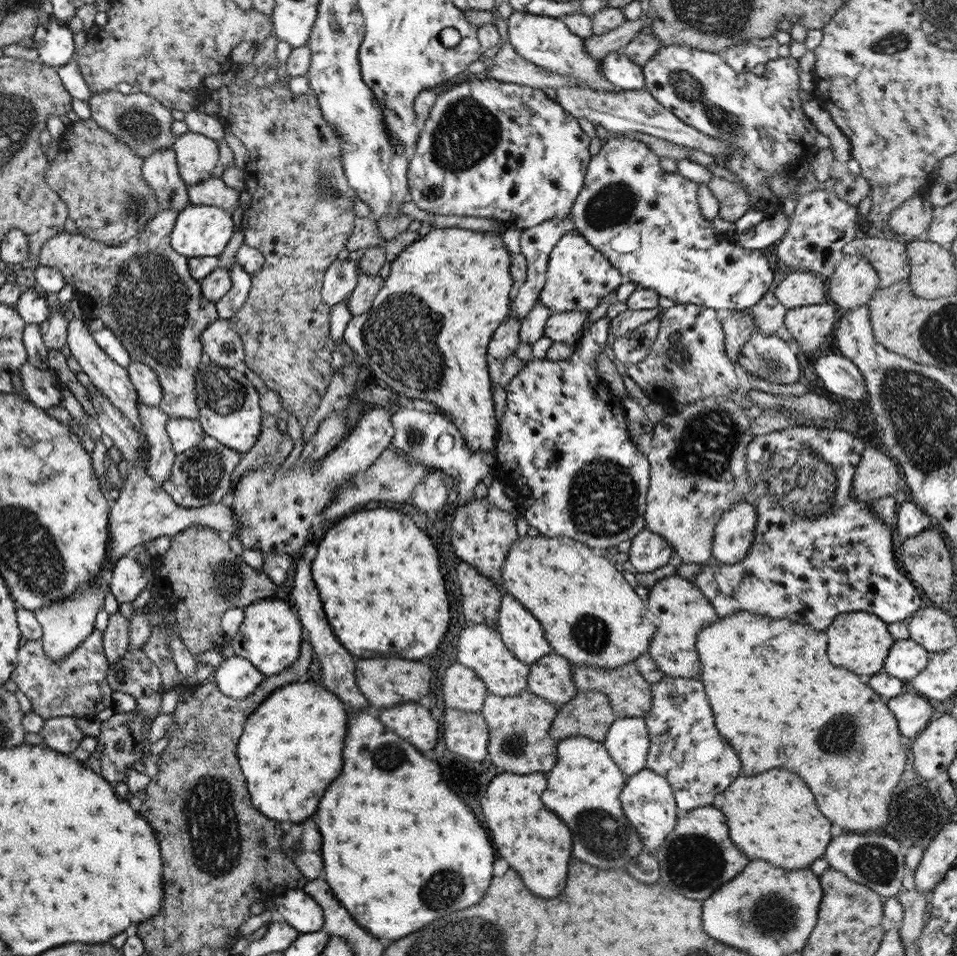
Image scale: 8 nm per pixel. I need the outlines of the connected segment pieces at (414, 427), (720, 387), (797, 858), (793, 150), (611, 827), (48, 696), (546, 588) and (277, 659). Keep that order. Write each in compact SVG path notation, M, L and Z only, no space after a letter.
M393 407L390 424L393 427L393 436L390 446L397 452L404 452L406 456L414 458L423 466L434 466L442 471L447 478L453 478L458 481L457 498L458 506L466 505L471 498L471 490L477 486L477 483L486 476L492 475L492 470L496 466L494 451L489 454L473 452L466 448L462 441L460 432L457 427L447 422L445 418L437 414L425 414L419 410L398 410Z
M677 304L662 311L649 352L638 363L627 366L627 374L649 400L669 398L669 402L677 406L735 391L733 367L724 349L722 328L715 317L715 309Z
M773 768L755 776L739 776L723 790L723 796L719 808L727 818L729 838L749 860L761 858L787 870L809 868L832 837L831 824L819 814L811 792L789 770Z
M677 44L660 47L641 66L644 88L663 108L687 126L715 140L724 140L736 150L736 153L730 157L717 155L714 160L718 166L727 168L739 178L742 188L749 197L749 209L761 211L761 214L765 216L770 216L779 210L779 196L769 188L768 178L772 174L785 173L784 170L798 158L802 160L809 158L810 160L810 157L817 151L813 140L818 130L806 117L802 109L803 102L797 97L798 71L797 60L789 56L768 61L762 76L737 73L727 66L718 54Z
M581 736L565 738L556 743L555 766L545 774L547 788L541 804L559 816L571 830L571 856L597 868L625 868L626 863L643 852L642 842L625 820L618 794L626 777L614 764L603 742Z
M94 628L79 646L71 649L71 652L59 660L47 656L40 639L28 640L17 649L17 664L11 671L10 678L28 698L31 703L30 710L41 718L73 717L82 720L112 706L112 690L105 680L107 667L102 632Z
M525 535L523 538L518 538L518 541L509 547L505 562L502 564L500 570L500 581L502 582L502 592L510 594L514 599L517 599L517 602L520 602L521 606L525 607L525 610L528 610L539 621L551 652L561 655L574 665L587 665L599 669L614 669L627 663L633 663L636 656L647 652L649 639L658 624L658 618L648 611L647 604L639 599L639 596L633 591L633 587L623 578L622 573L615 569L612 559L604 558L598 551L575 542L571 538L549 538L542 535L531 538L531 536Z
M274 597L274 598L261 599L259 601L255 601L251 604L248 604L245 608L243 608L243 612L244 617L243 620L241 621L241 624L239 625L239 628L237 629L237 632L235 632L235 634L228 640L229 645L233 651L233 655L248 660L265 677L278 675L284 668L291 666L295 662L295 660L297 660L300 651L300 644L303 639L301 638L301 634L305 634L305 630L301 626L300 620L298 619L298 617L294 615L292 608L289 607L289 605L287 605L287 603L285 603L285 601L283 601L281 598Z

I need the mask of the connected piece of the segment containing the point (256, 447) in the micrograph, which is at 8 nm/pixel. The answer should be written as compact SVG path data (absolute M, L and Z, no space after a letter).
M263 414L255 444L249 450L240 453L241 458L231 473L231 489L242 474L257 470L265 461L281 464L291 451L292 444L289 435L282 434L277 427L277 419L273 415Z

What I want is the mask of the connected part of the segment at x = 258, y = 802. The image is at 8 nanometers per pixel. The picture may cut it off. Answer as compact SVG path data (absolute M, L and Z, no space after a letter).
M310 680L289 683L275 689L269 698L257 706L243 725L243 732L236 746L236 758L247 782L251 804L263 816L273 818L283 826L300 823L317 810L317 802L325 786L341 770L341 750L345 738L345 710L339 698Z

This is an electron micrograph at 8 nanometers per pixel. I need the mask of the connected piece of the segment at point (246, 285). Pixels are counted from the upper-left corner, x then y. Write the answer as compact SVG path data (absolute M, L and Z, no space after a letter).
M235 262L231 264L227 272L231 280L231 288L227 294L214 303L218 319L225 320L232 317L235 311L245 303L251 284L250 276L243 273L239 264Z

